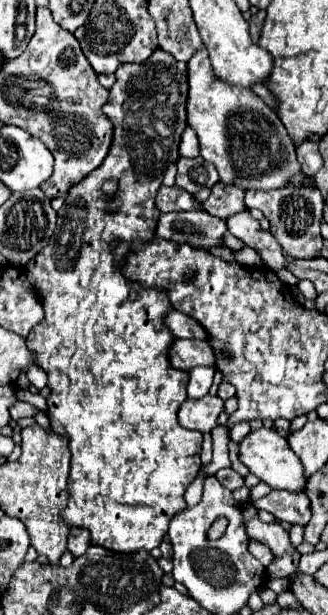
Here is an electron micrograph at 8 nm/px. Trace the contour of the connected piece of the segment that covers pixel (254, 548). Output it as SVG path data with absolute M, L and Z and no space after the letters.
M248 540L248 550L250 550L250 554L256 558L256 560L260 560L260 564L262 566L268 566L272 562L272 552L270 548L266 548L266 546L262 546L262 542L256 542L256 540Z

